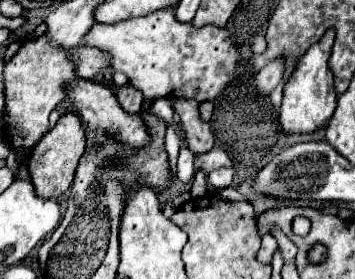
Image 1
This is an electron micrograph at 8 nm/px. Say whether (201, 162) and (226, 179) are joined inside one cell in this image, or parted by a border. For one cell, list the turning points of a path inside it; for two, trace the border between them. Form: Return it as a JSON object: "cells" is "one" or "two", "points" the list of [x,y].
{"cells":"two","points":[[207,176],[212,171],[225,167],[232,167]]}

